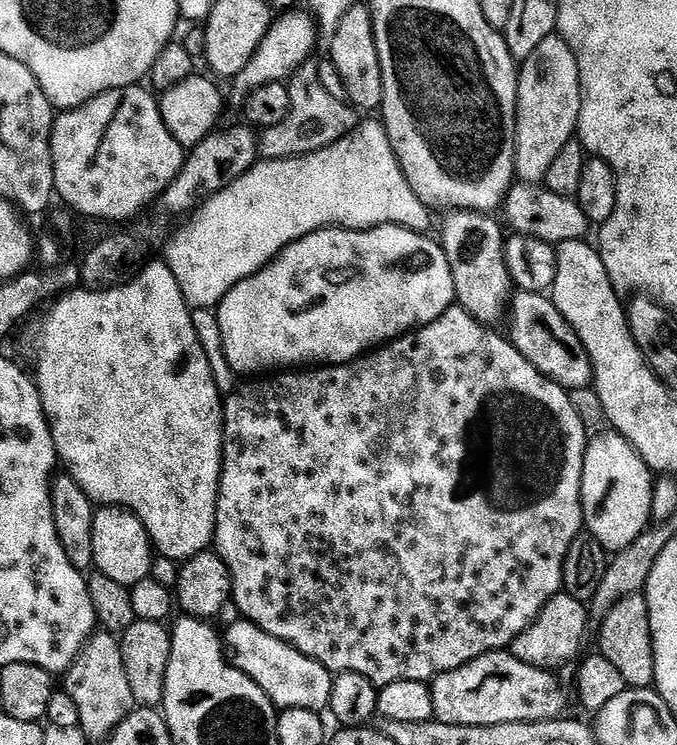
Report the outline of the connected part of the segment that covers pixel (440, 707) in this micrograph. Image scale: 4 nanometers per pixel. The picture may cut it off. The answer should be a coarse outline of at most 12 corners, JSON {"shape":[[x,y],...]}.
{"shape":[[488,652],[430,681],[464,727],[559,720],[551,671]]}

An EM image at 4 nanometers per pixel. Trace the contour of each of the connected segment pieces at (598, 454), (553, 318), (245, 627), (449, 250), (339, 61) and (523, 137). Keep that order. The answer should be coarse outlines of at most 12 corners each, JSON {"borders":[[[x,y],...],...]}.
{"borders":[[[614,430],[587,441],[587,535],[615,554],[652,520],[654,473]],[[517,291],[511,342],[569,390],[590,358],[551,298]],[[237,619],[222,636],[236,669],[281,709],[323,713],[333,673]],[[449,213],[440,245],[456,302],[485,326],[512,290],[493,217]],[[357,2],[330,56],[353,107],[377,111],[381,64],[371,12]],[[559,34],[519,65],[517,181],[543,185],[580,123]]]}

